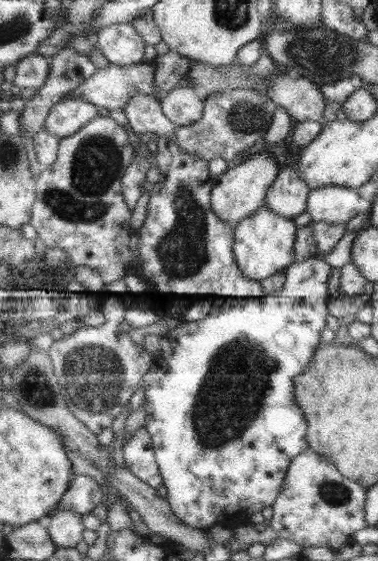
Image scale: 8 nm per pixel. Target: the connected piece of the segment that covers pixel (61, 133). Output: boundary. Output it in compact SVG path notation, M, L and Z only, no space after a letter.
M65 98L51 108L46 130L59 138L75 135L98 116L97 108L85 98Z

